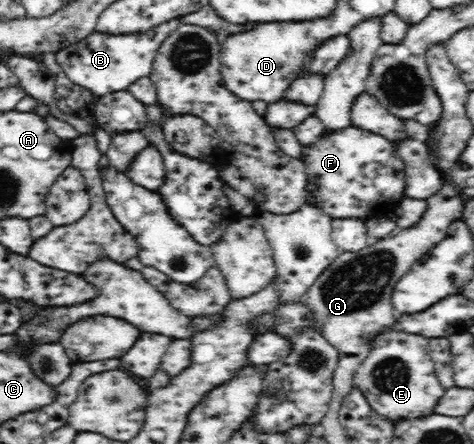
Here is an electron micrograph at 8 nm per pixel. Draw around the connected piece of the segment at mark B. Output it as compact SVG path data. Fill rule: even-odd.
M180 19L157 25L145 34L111 35L94 33L83 38L80 42L64 47L56 53L56 62L66 74L79 86L91 90L97 97L110 93L127 90L129 84L137 82L141 76L152 72L159 48L167 41L169 35L179 29Z

